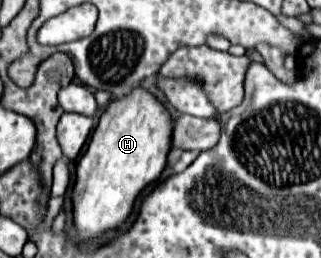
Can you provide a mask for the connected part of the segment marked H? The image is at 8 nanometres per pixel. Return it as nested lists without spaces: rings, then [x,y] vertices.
[[[136,85],[126,97],[110,101],[76,167],[72,203],[74,225],[82,241],[98,237],[126,221],[142,189],[160,177],[170,151],[170,141],[172,117],[144,87]]]

